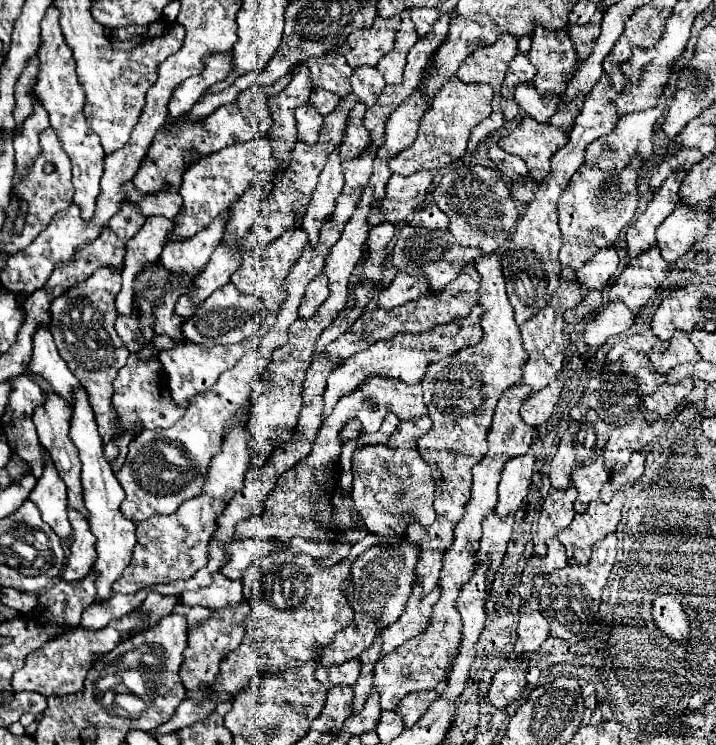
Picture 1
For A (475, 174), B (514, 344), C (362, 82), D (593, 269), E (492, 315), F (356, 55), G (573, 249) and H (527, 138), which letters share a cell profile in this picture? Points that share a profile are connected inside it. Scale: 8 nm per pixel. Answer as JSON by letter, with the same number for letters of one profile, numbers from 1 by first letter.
{"A":1,"B":2,"C":3,"D":4,"E":2,"F":5,"G":6,"H":7}

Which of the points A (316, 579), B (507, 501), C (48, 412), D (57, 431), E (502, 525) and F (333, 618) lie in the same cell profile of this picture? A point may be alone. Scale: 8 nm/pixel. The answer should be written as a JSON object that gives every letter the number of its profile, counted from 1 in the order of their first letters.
{"A":1,"B":2,"C":3,"D":3,"E":4,"F":1}

